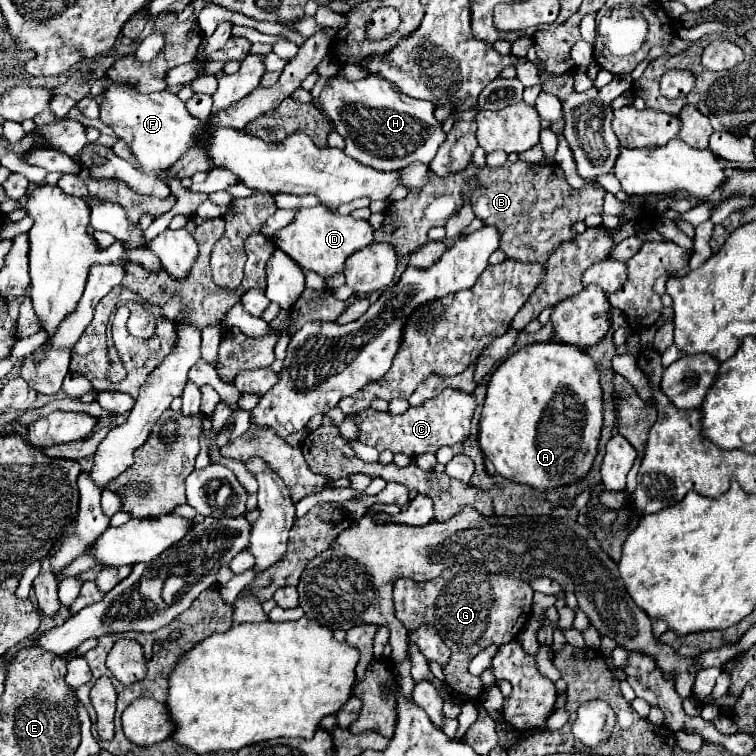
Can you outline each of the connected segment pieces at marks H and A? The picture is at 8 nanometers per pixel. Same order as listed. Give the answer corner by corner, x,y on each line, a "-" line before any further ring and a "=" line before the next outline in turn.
343,74
329,78
321,96
321,108
327,112
335,130
345,140
345,154
375,170
403,170
411,162
429,164
437,148
445,142
441,124
435,120
435,106
427,100
417,100
403,94
393,82
379,76
347,80
=
547,342
521,348
493,372
479,426
481,450
503,478
537,490
569,486
583,480
597,456
603,426
603,394
593,360
569,344

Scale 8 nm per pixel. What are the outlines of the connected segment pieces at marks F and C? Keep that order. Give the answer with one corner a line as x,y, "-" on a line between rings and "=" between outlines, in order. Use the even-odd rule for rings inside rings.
111,82
105,88
101,102
101,120
111,126
119,138
127,142
137,162
143,166
143,172
147,174
173,166
183,156
183,152
191,148
195,136
201,134
207,124
199,118
193,118
187,112
185,102
169,90
155,94
139,94
131,84
121,82
=
445,388
439,396
429,398
421,406
409,408
405,414
399,416
369,408
355,416
355,424
359,430
359,442
373,446
379,452
391,450
393,454
401,452
407,454
409,458
417,458
427,452
437,452
441,446
455,446
465,442
469,438
469,424
475,408
477,402
473,394
455,388

